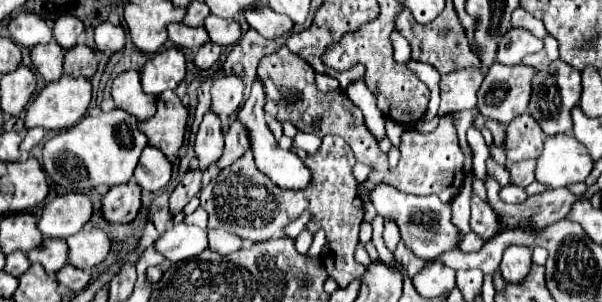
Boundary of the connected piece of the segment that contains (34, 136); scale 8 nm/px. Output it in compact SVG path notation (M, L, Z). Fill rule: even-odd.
M40 128L28 130L26 136L24 136L24 140L22 140L22 144L20 144L20 150L22 150L22 152L30 152L36 144L40 144L42 138L44 138L44 130L40 130Z

